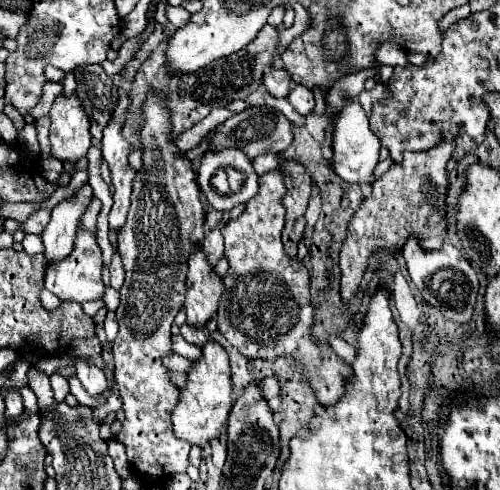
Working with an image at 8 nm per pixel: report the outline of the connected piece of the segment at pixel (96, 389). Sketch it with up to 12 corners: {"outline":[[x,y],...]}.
{"outline":[[84,361],[74,369],[84,389],[96,397],[106,389],[102,369]]}

